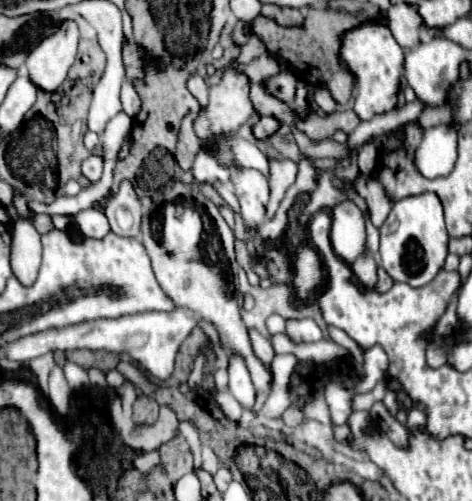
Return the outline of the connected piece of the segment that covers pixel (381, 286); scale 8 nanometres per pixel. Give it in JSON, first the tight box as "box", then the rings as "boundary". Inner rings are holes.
{"box":[372,265,394,293],"boundary":[[[378,265],[378,281],[376,281],[376,285],[372,287],[372,291],[376,291],[376,293],[386,293],[392,285],[394,285],[394,281],[390,279],[390,275],[382,269],[382,265]]]}

